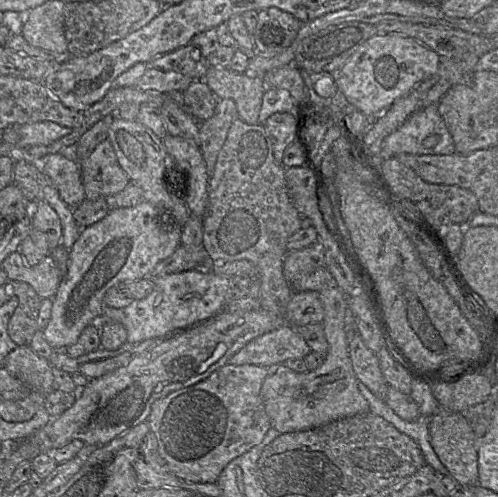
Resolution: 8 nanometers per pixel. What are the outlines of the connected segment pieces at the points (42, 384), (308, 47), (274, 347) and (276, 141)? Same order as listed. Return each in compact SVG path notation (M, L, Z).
M29 345L17 346L3 359L1 366L12 376L43 395L53 391L53 367Z
M359 21L330 25L300 42L295 51L294 64L309 74L335 74L362 43L376 34L374 25Z
M282 326L248 342L229 359L228 364L268 368L287 360L304 359L310 352L296 328Z
M289 112L274 113L263 126L270 137L274 159L281 164L285 149L296 138L299 119Z

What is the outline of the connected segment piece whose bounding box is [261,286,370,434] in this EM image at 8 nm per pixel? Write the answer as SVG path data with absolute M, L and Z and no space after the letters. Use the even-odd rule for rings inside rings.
M338 286L319 292L324 310L322 326L328 343L328 352L323 363L317 369L306 373L282 370L267 376L263 381L261 400L265 412L271 427L281 434L309 430L341 418L370 413L368 402L357 388L358 380L348 353L344 327L346 297Z

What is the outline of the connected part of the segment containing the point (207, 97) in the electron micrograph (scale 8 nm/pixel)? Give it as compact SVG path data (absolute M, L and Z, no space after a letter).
M203 80L193 81L181 94L183 109L198 122L213 116L218 98Z

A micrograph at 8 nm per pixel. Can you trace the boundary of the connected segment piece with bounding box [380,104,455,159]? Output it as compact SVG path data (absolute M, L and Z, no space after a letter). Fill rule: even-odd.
M437 104L429 105L413 113L397 130L389 134L381 142L380 157L388 159L401 153L416 155L451 155L455 148L452 137L437 110ZM431 135L438 135L439 142L430 148L423 146L425 138Z

